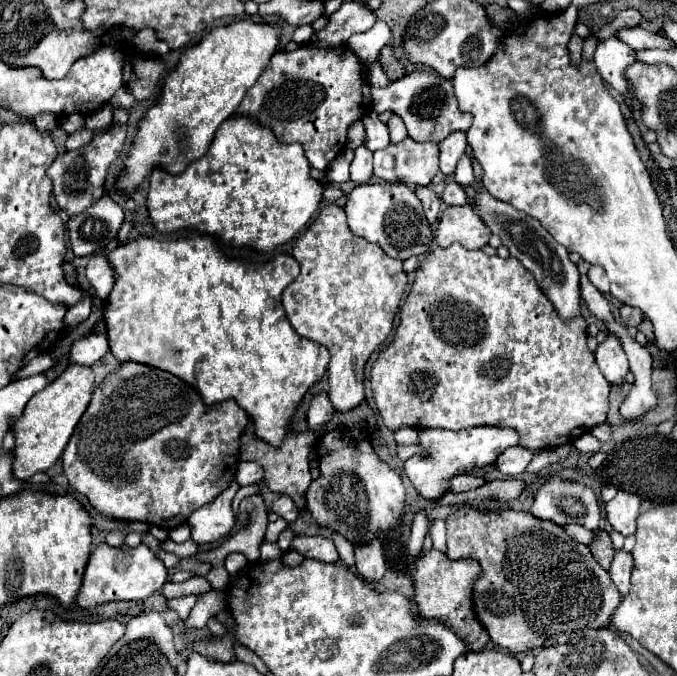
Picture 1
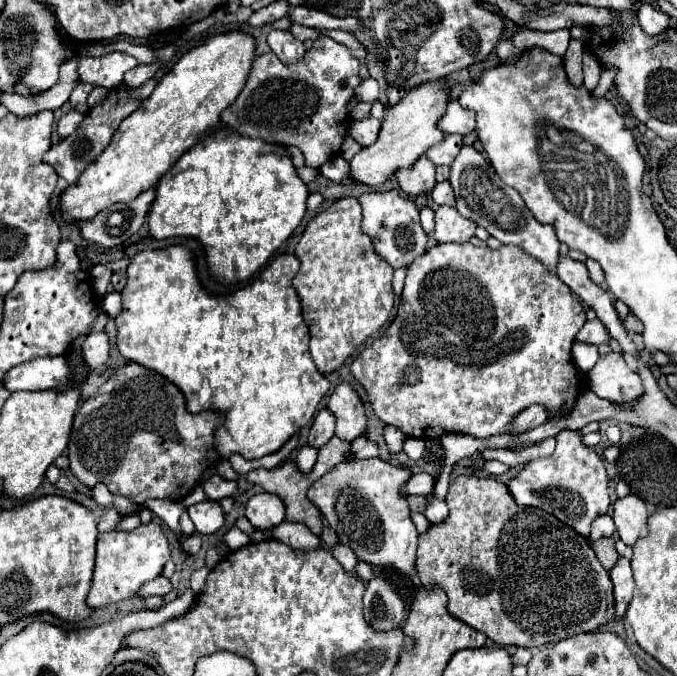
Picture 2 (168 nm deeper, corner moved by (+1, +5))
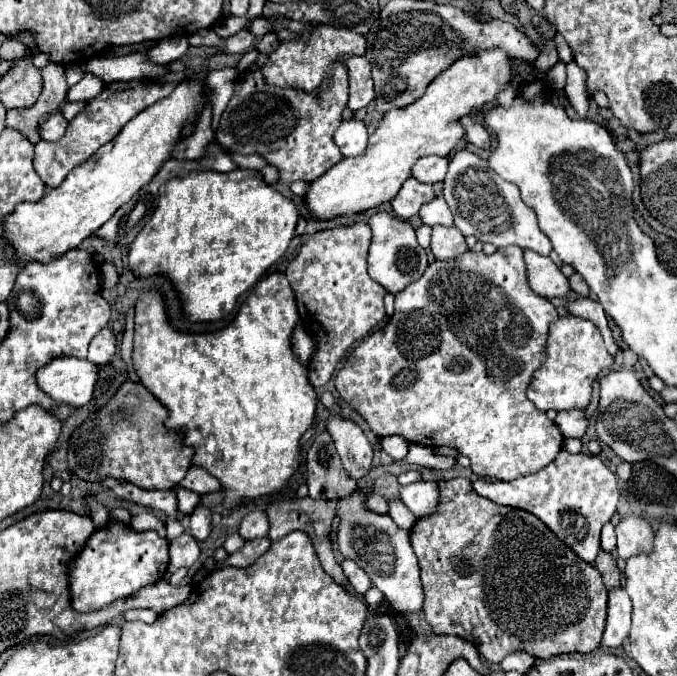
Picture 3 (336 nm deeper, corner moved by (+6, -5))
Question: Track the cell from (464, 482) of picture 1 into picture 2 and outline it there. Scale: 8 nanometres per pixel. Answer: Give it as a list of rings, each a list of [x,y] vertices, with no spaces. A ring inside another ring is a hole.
[[[419,472],[419,474],[413,474],[407,484],[403,486],[403,494],[409,496],[409,494],[421,494],[421,496],[429,496],[435,488],[435,478],[431,474],[425,474],[425,472]]]

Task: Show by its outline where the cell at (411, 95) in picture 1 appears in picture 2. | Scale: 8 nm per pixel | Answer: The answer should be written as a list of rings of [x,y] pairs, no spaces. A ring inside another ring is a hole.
[[[449,100],[445,114],[437,122],[437,128],[443,134],[457,132],[457,134],[465,136],[475,130],[475,112],[461,108],[461,104],[457,100]]]

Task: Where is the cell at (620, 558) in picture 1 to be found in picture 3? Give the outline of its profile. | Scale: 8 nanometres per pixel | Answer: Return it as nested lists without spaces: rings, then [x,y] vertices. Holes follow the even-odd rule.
[[[624,588],[612,590],[608,594],[608,620],[606,620],[606,630],[602,638],[602,646],[618,648],[630,634],[630,598]]]

